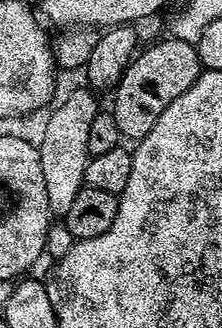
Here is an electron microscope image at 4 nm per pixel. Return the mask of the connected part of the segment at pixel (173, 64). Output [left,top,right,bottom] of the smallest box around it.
[112,38,204,142]

